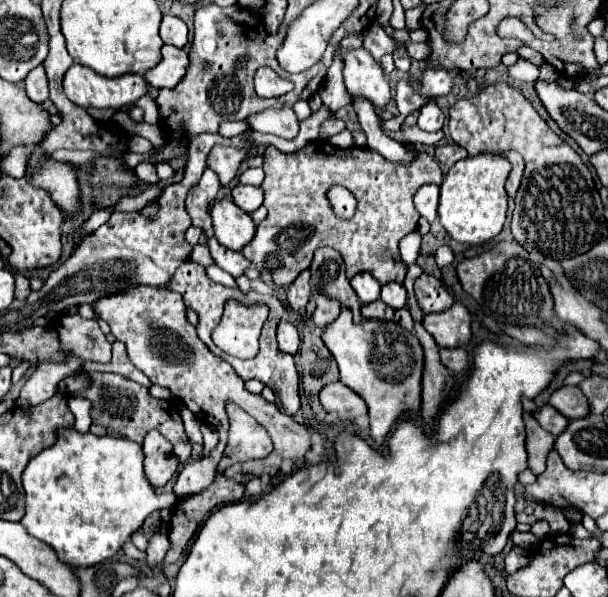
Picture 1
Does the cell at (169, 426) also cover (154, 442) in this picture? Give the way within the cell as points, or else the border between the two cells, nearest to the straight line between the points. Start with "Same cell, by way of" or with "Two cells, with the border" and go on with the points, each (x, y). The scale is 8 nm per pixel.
Two cells, with the border (142, 444), (149, 431), (159, 430), (172, 443), (174, 452), (177, 454), (180, 462)

